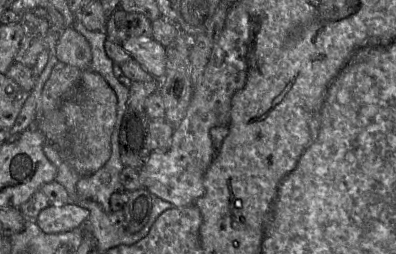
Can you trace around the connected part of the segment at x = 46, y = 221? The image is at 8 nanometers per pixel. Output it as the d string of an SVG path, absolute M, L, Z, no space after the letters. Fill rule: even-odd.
M76 203L50 204L38 215L35 222L47 234L65 233L85 227L89 211Z

